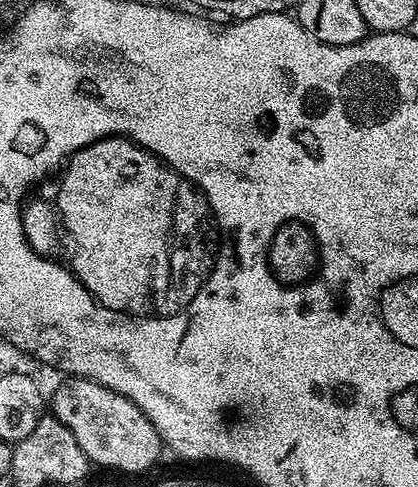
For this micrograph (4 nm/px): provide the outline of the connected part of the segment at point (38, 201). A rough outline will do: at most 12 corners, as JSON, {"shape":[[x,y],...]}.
{"shape":[[132,133],[19,193],[27,253],[123,321],[187,317],[229,231]]}

